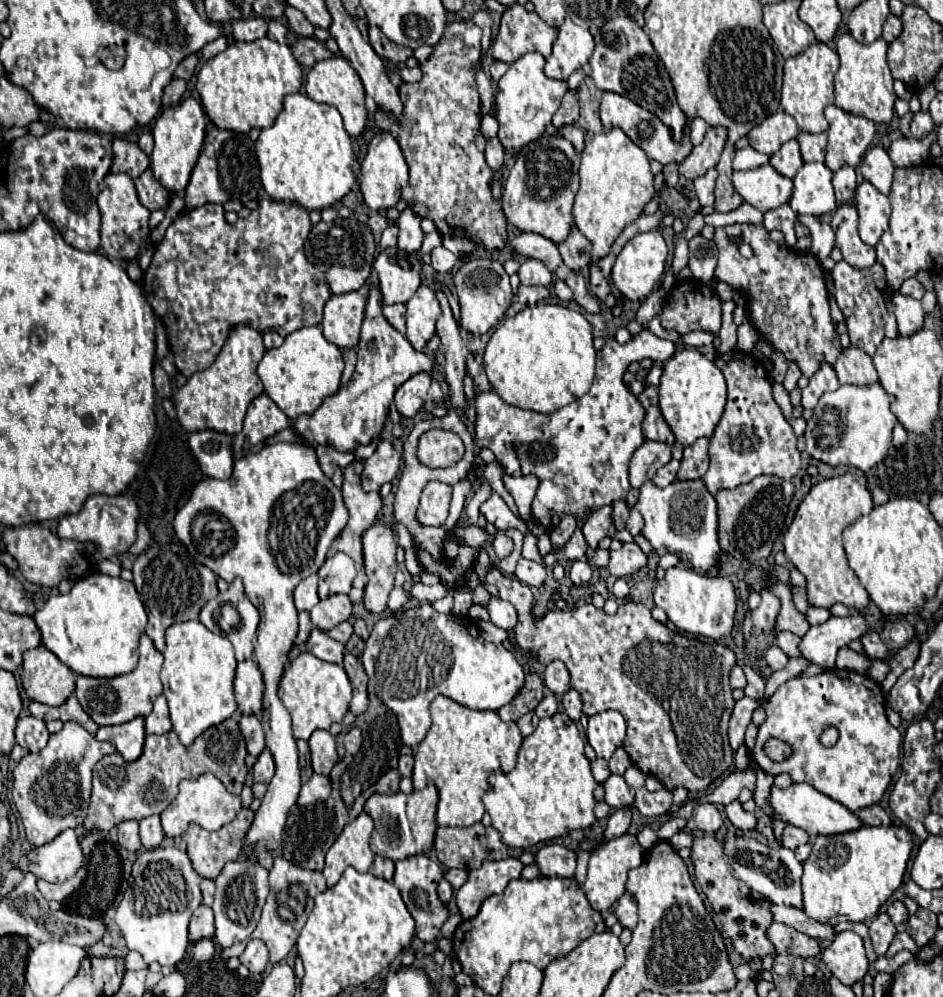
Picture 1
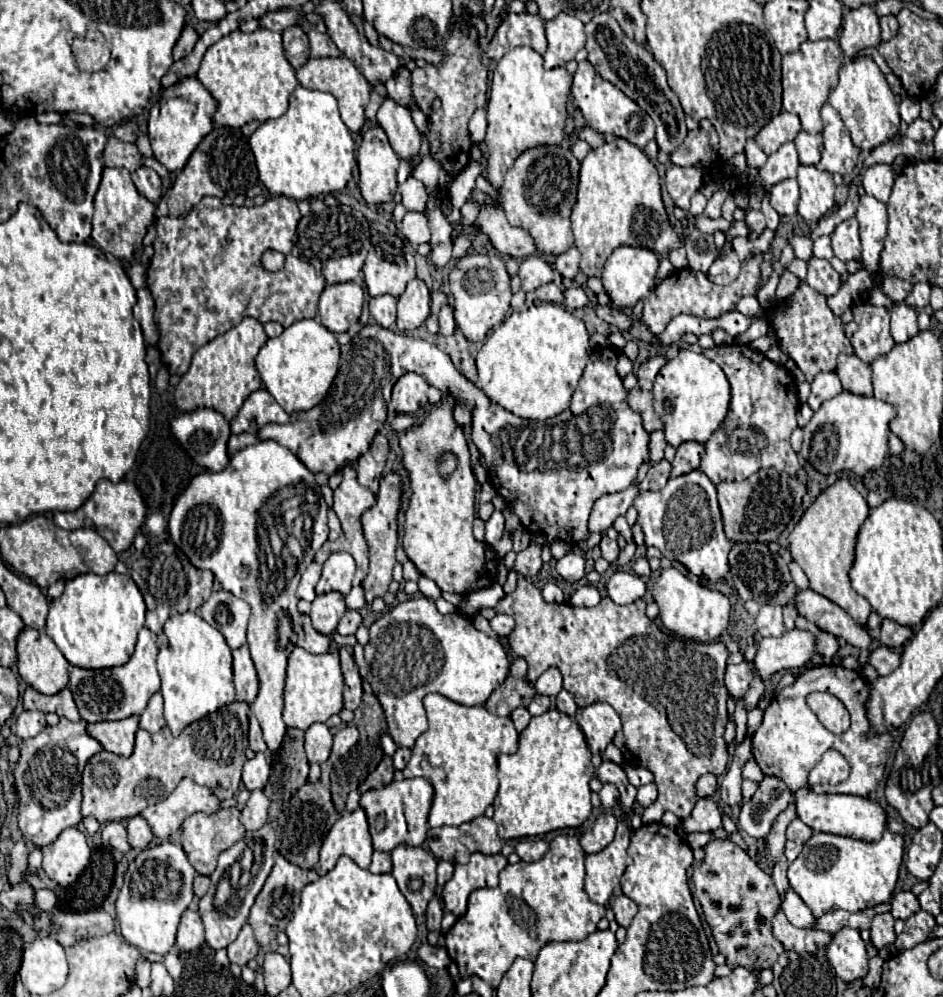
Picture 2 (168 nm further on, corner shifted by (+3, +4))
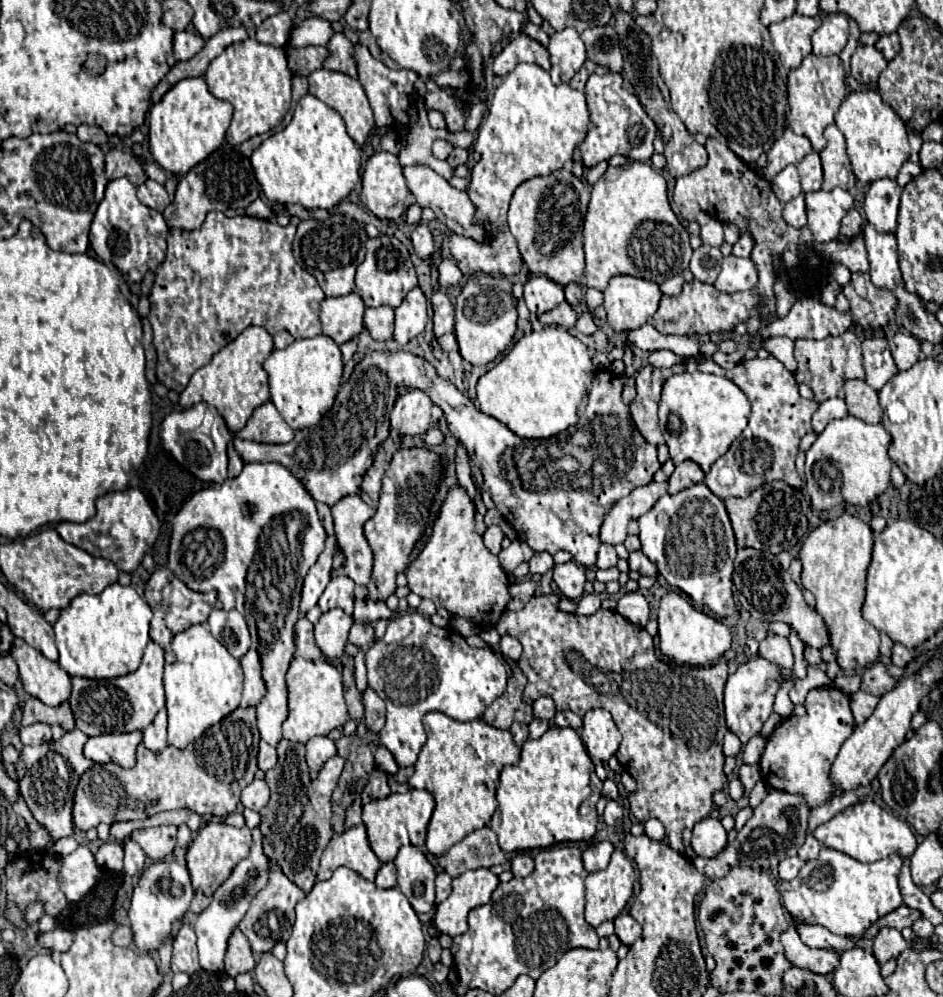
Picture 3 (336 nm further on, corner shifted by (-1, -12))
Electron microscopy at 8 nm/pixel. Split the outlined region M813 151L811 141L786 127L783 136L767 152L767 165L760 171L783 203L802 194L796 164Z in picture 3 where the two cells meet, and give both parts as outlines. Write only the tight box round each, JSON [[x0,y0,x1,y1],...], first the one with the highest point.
[[760,127,814,181],[770,165,802,203]]

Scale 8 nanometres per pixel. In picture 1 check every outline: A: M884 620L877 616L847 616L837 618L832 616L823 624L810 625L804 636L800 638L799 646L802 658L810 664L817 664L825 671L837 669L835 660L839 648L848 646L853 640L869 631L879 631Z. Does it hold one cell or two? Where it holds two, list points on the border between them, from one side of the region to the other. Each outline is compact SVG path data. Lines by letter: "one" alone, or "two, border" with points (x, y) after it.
A: one

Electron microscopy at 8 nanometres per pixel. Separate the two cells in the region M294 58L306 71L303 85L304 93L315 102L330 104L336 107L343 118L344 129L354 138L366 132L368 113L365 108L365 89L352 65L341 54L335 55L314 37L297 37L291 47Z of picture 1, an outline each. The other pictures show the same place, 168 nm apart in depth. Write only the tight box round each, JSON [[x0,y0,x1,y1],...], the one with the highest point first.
[[291,37,334,70],[303,54,368,138]]

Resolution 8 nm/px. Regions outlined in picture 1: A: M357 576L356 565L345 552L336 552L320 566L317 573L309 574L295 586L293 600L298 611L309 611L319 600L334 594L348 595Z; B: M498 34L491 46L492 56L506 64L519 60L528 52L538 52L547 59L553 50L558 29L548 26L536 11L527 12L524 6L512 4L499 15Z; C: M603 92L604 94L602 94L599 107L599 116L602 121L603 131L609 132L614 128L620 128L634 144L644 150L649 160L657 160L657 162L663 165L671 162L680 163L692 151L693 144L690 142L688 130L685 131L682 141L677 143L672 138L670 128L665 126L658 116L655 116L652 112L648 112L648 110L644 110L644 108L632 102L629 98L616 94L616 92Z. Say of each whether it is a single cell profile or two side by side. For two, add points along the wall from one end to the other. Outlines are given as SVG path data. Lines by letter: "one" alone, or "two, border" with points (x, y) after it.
A: two, border (317, 573), (317, 594), (321, 598)
B: one
C: one

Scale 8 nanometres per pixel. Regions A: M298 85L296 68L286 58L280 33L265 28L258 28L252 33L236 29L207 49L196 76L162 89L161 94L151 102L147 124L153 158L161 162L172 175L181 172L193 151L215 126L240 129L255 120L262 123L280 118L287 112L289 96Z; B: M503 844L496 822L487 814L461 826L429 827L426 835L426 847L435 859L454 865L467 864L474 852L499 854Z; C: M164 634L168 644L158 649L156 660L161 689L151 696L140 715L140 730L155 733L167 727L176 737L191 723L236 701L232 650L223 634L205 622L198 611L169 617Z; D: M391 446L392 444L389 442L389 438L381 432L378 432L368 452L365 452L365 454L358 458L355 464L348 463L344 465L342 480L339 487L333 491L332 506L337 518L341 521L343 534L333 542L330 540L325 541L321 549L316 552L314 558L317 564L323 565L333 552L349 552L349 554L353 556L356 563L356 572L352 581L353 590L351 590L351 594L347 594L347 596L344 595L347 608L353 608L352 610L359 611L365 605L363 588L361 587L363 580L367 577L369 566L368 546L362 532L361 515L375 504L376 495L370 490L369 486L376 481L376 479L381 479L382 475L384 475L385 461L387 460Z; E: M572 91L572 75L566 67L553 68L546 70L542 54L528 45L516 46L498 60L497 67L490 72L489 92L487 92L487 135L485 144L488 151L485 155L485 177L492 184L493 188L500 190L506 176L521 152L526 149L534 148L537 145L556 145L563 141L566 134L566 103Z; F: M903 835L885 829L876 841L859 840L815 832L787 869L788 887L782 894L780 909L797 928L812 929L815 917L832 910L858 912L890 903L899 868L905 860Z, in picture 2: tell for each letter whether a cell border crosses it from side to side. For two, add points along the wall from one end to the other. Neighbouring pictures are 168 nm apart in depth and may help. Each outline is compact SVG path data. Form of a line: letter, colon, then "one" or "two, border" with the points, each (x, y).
A: two, border (196, 76), (215, 102), (215, 108), (212, 113), (215, 125)
B: one
C: two, border (160, 691), (163, 700), (162, 716), (166, 726)
D: two, border (354, 464), (356, 479), (362, 485), (368, 487)
E: one
F: two, border (788, 886), (799, 896), (814, 917)

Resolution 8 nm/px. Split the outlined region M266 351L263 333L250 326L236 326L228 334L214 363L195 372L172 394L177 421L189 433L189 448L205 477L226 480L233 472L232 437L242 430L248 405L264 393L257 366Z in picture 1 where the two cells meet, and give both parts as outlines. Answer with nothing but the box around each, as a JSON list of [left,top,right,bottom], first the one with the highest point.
[[173,325,266,437],[189,429,235,480]]

